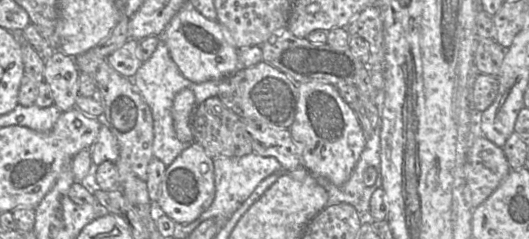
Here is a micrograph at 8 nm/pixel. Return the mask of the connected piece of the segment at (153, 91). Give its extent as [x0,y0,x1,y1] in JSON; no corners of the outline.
[132,41,219,166]

